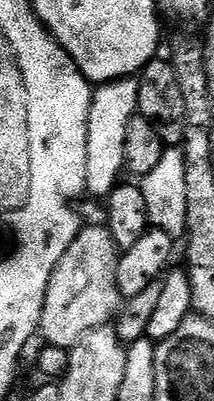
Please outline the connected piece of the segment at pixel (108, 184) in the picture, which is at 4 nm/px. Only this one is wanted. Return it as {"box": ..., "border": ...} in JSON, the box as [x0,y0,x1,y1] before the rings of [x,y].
{"box":[84,78,137,198],"border":[[[130,78],[97,85],[87,108],[87,146],[84,160],[84,186],[94,196],[106,198],[117,185],[115,177],[123,171],[126,126],[137,113],[137,83]]]}

